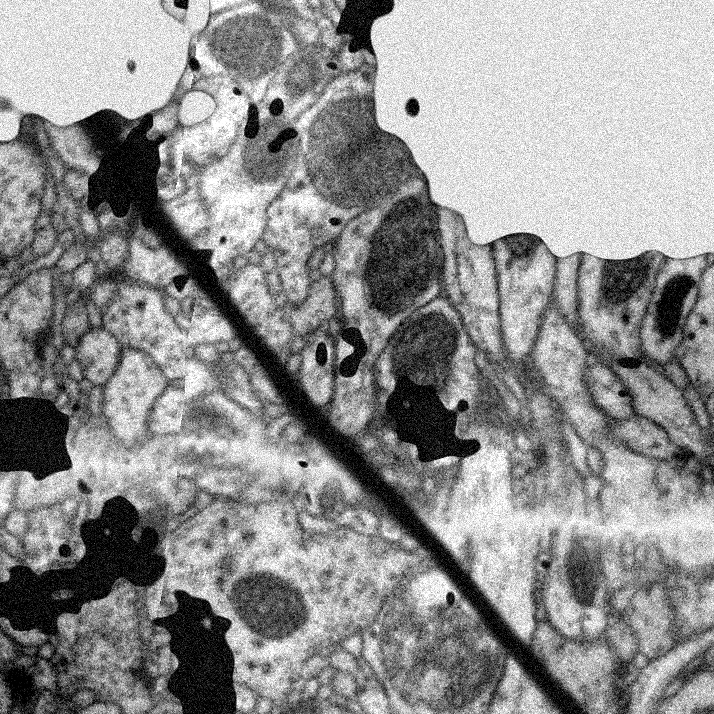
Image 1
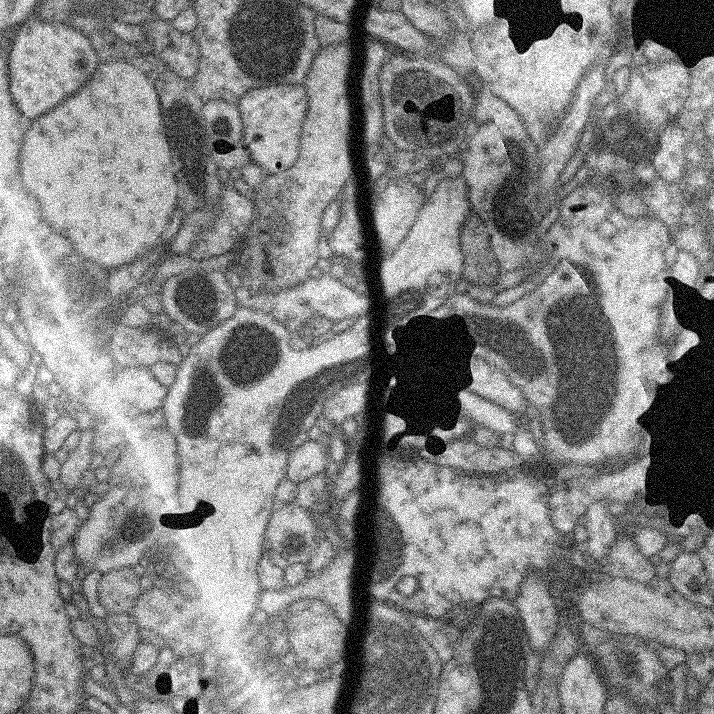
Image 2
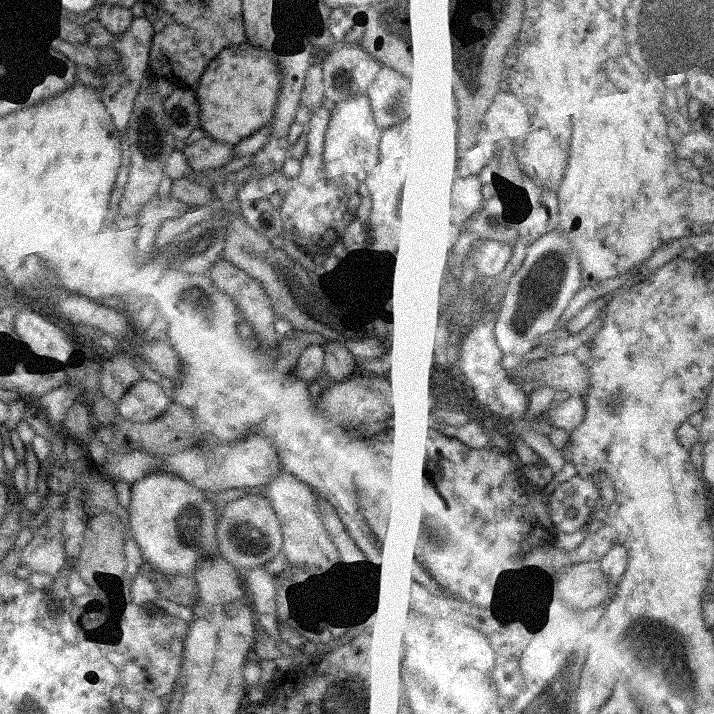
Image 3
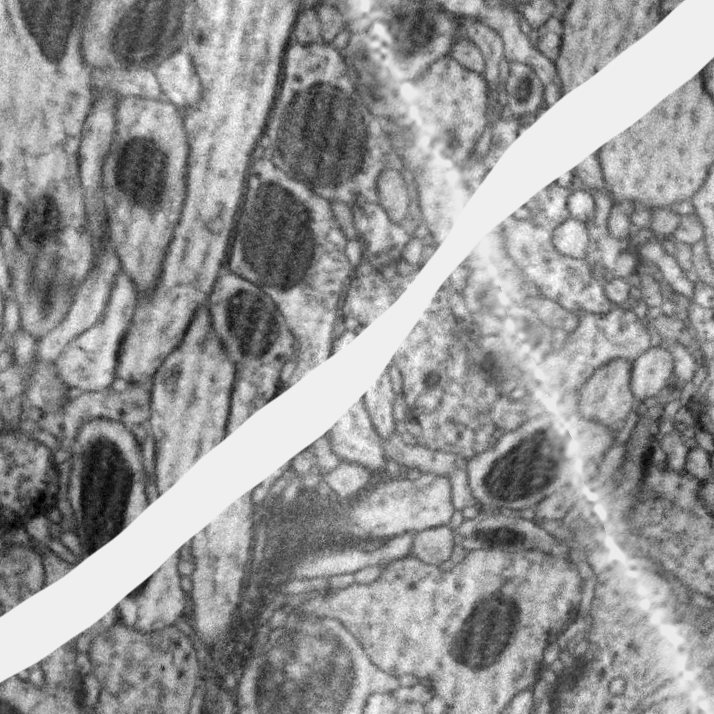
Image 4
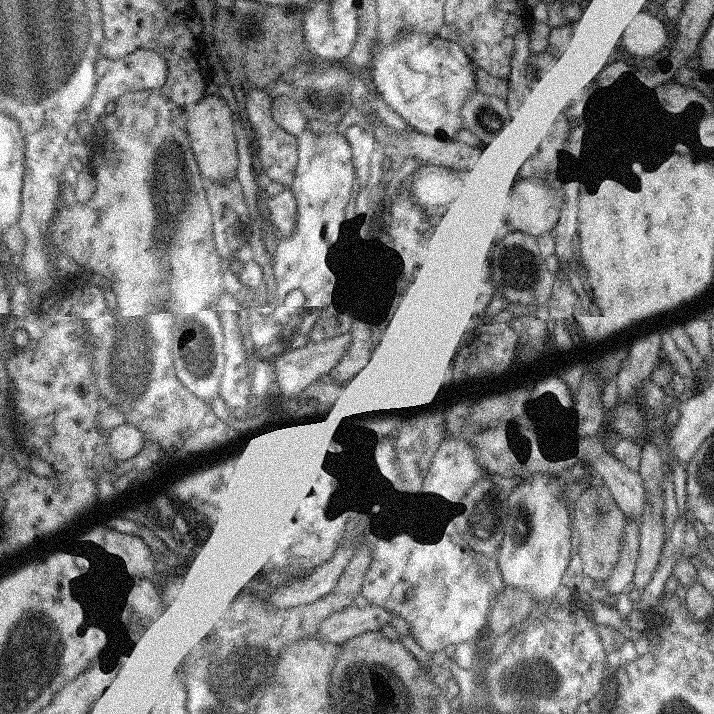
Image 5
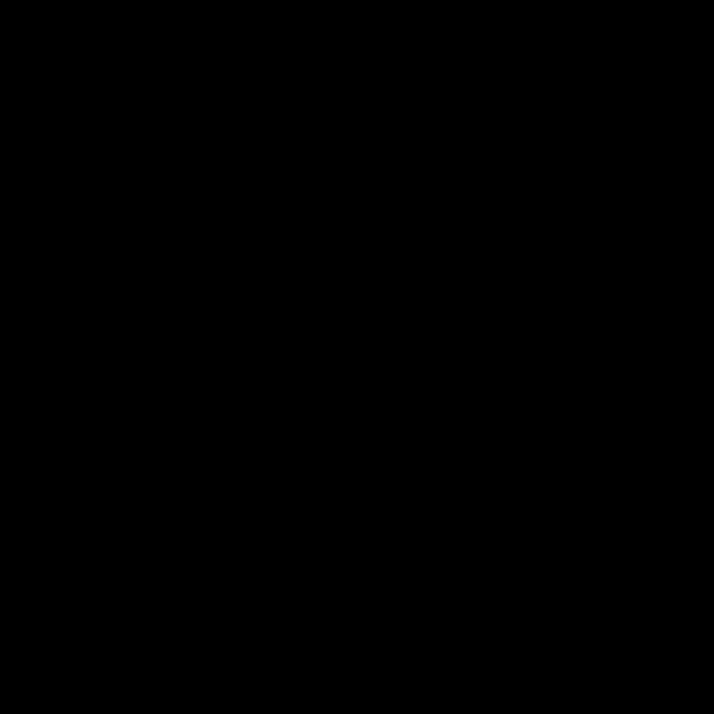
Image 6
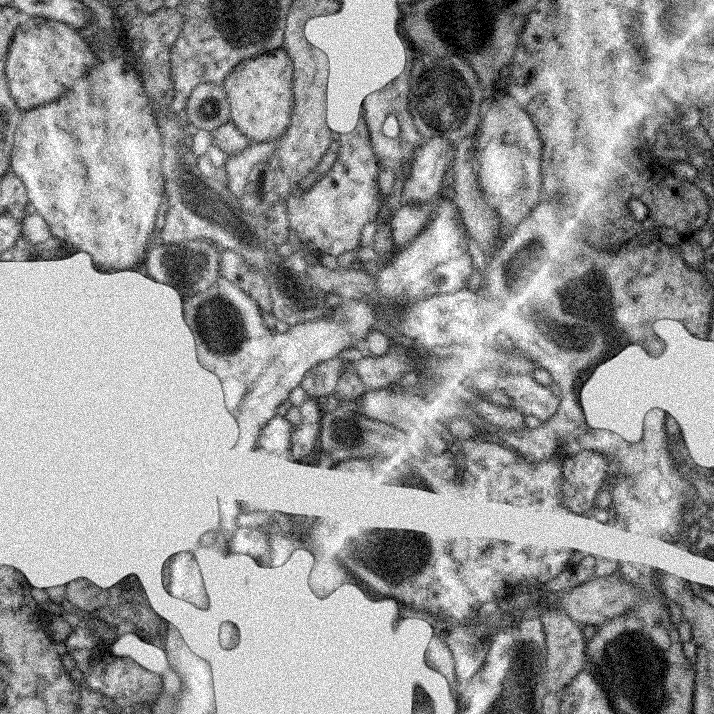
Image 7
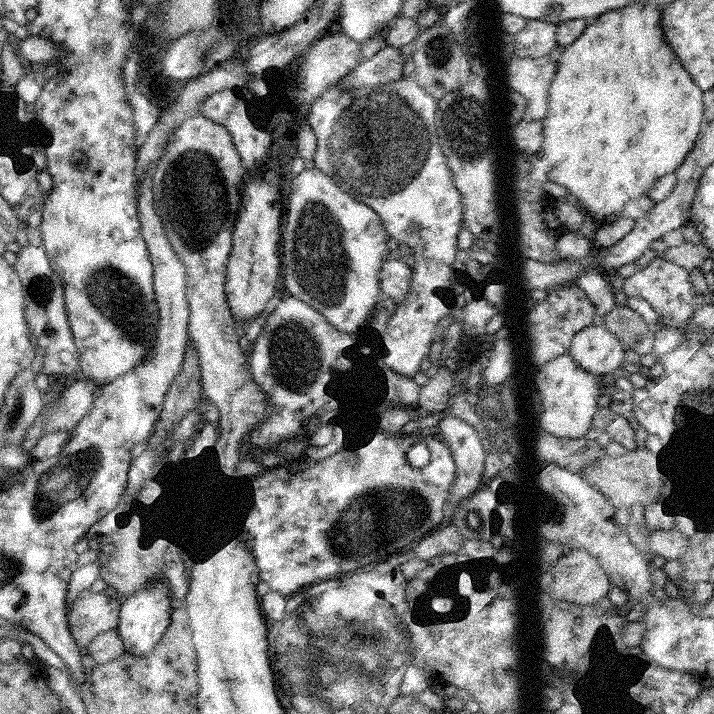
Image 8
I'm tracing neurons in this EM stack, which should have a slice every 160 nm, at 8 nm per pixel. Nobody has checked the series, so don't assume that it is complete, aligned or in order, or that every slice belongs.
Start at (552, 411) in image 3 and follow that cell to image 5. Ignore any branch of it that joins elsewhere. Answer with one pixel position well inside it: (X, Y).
(126, 441)

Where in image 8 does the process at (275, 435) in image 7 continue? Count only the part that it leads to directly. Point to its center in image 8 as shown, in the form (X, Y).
(466, 445)

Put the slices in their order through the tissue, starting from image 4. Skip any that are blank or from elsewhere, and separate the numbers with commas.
4, 1, 8, 2, 7, 3, 5

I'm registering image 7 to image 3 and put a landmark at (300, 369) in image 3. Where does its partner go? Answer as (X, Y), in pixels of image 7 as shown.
(310, 371)

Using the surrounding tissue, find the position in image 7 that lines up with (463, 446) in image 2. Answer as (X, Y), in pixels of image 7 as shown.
(494, 418)

